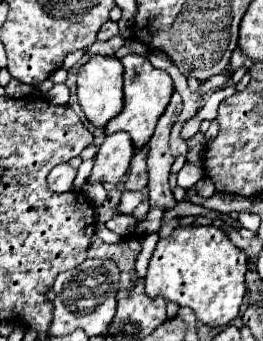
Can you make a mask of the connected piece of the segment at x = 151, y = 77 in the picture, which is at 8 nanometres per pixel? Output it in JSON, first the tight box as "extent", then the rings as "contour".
{"extent":[104,55,174,149],"contour":[[[126,55],[120,61],[124,65],[124,109],[114,119],[110,119],[110,123],[106,123],[104,131],[106,135],[126,131],[132,137],[134,147],[142,149],[150,141],[150,135],[154,133],[154,123],[158,123],[162,111],[166,111],[166,103],[170,103],[174,87],[170,75],[162,69],[156,69],[142,55]]]}

